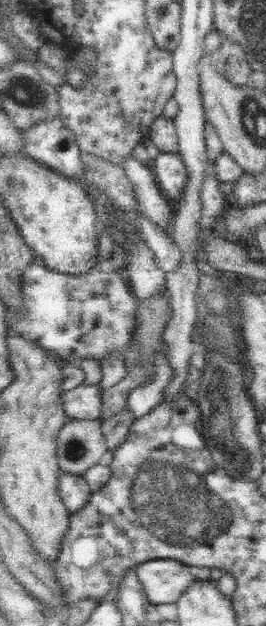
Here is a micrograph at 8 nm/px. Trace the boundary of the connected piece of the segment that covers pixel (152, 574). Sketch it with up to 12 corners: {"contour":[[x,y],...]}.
{"contour":[[180,559],[137,569],[152,604],[178,603],[197,581]]}

